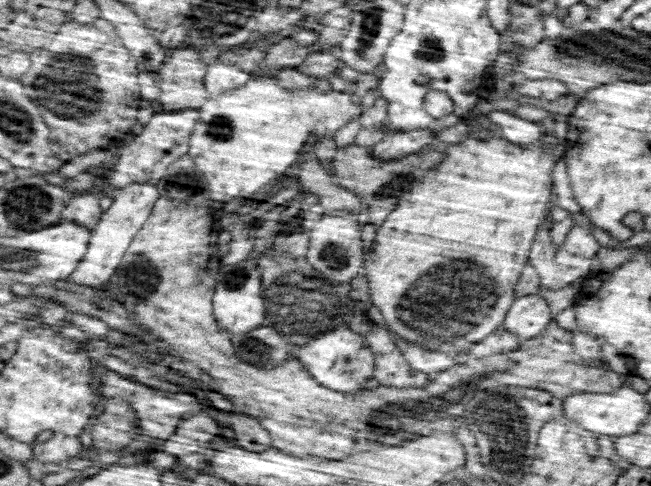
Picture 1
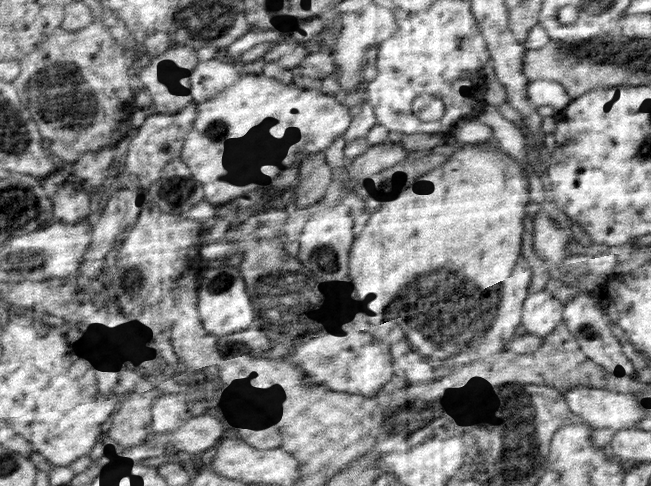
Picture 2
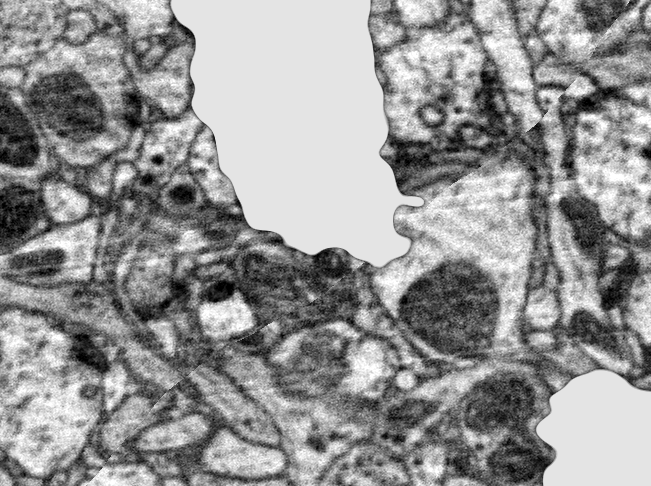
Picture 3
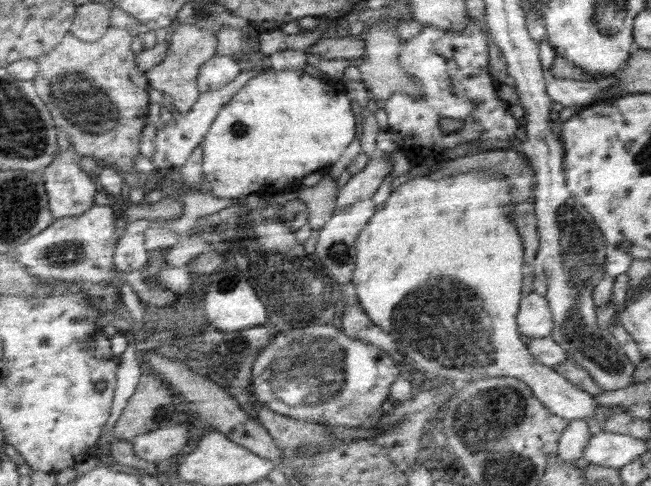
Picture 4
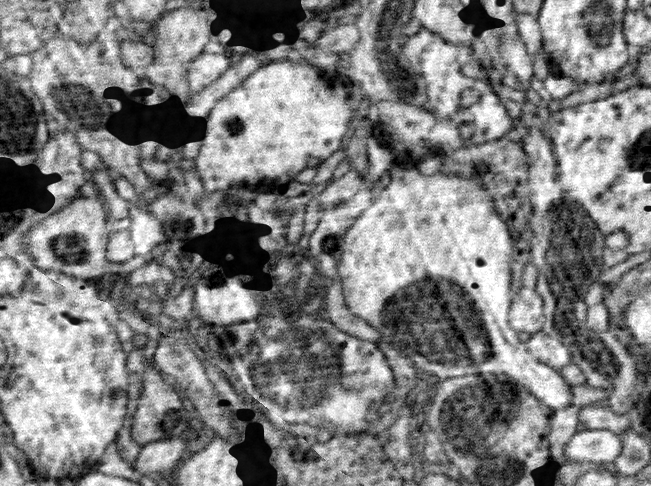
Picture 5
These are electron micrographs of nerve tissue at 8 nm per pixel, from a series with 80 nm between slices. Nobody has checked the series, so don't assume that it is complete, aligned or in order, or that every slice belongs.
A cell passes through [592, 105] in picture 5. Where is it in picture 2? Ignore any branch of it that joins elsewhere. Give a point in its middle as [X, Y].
[622, 167]

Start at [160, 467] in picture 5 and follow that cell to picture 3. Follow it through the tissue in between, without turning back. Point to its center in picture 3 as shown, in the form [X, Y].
[193, 429]

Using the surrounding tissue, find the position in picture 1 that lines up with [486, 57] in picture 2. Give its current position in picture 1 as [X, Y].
[497, 54]

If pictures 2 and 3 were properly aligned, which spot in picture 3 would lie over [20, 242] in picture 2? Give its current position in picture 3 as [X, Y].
[22, 247]

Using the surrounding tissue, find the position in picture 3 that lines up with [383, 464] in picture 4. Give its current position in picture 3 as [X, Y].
[392, 456]

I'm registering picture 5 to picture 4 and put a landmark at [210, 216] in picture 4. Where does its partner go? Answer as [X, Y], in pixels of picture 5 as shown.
[201, 211]

